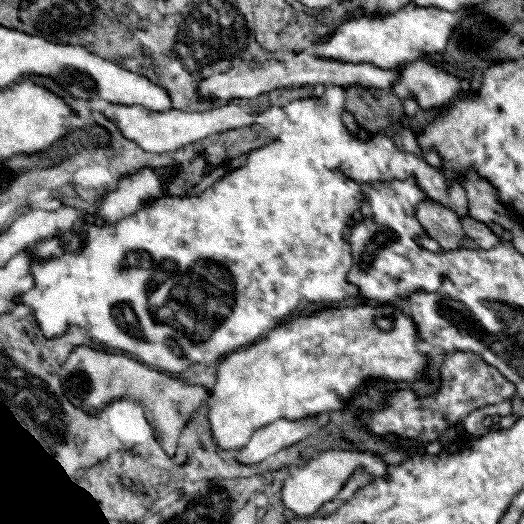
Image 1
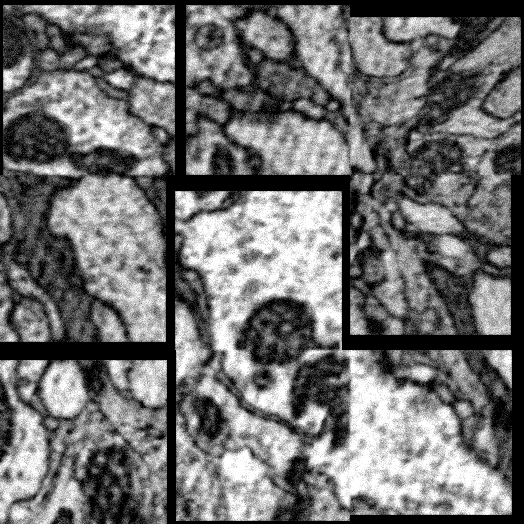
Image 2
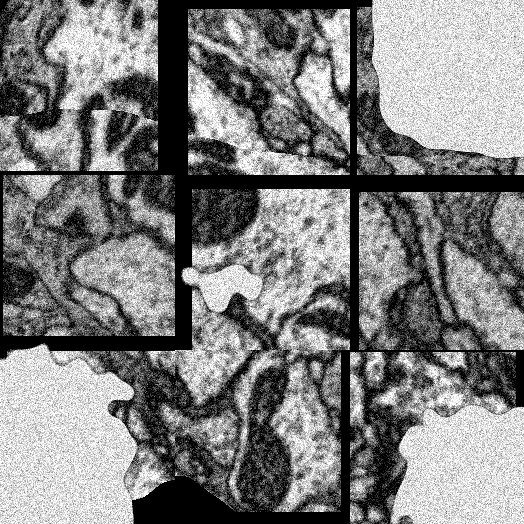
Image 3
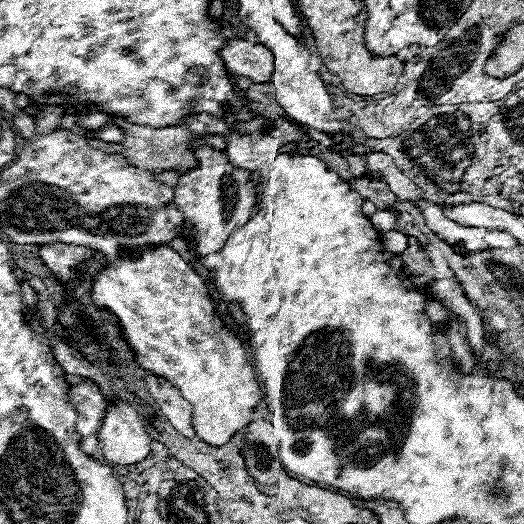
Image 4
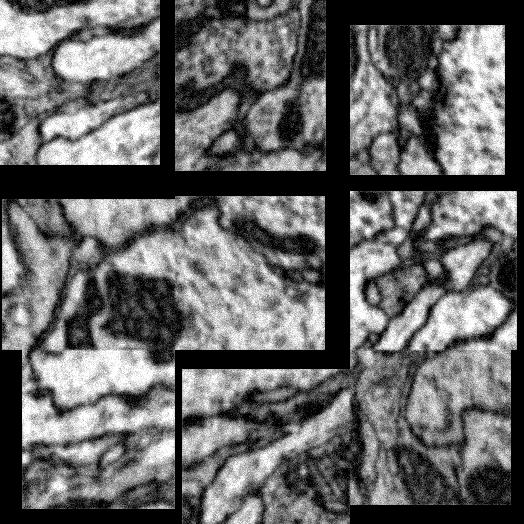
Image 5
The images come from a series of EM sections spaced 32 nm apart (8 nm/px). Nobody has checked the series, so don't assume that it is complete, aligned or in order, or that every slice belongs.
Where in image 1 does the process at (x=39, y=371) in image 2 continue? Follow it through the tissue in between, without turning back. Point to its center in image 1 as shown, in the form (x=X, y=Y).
(x=359, y=479)

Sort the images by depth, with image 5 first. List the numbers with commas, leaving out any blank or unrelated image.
5, 1, 3, 4, 2

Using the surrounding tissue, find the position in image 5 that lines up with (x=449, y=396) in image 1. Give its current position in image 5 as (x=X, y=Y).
(x=250, y=49)

